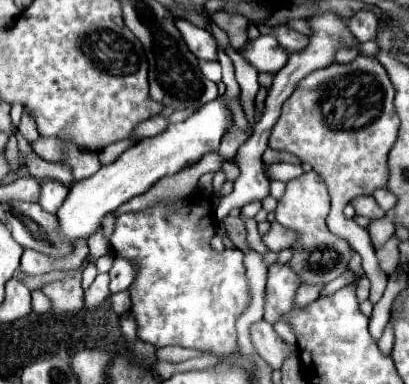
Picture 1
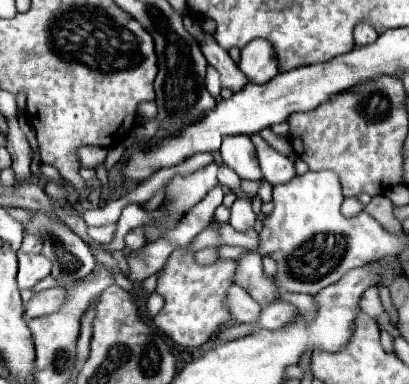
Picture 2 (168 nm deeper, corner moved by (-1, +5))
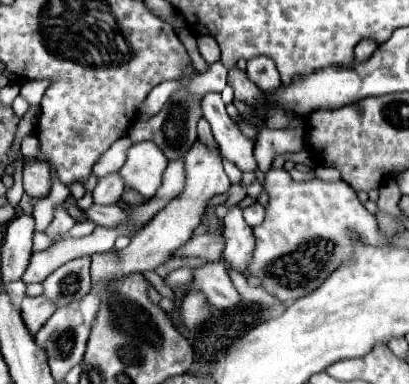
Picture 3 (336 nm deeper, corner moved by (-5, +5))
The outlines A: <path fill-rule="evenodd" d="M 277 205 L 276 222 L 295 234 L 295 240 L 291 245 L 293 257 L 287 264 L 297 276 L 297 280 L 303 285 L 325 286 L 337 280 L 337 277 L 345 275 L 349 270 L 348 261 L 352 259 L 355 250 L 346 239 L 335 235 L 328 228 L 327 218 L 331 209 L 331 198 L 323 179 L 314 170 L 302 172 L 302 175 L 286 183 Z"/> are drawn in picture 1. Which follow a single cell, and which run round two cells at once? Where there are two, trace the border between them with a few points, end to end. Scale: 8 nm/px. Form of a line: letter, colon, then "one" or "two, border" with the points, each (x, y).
A: one

